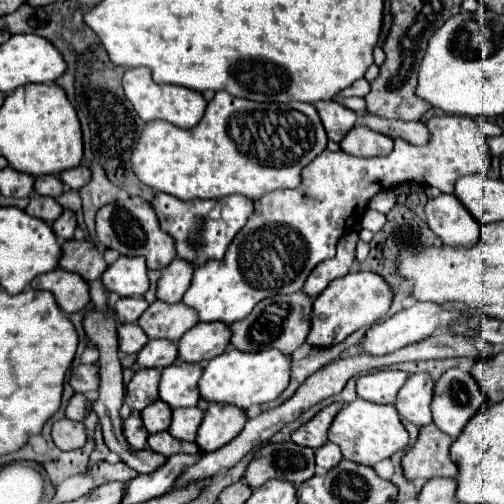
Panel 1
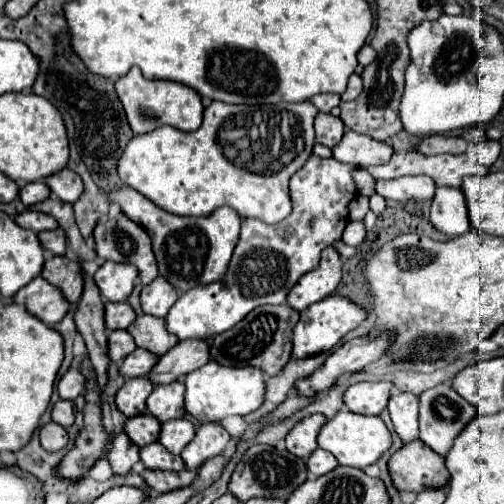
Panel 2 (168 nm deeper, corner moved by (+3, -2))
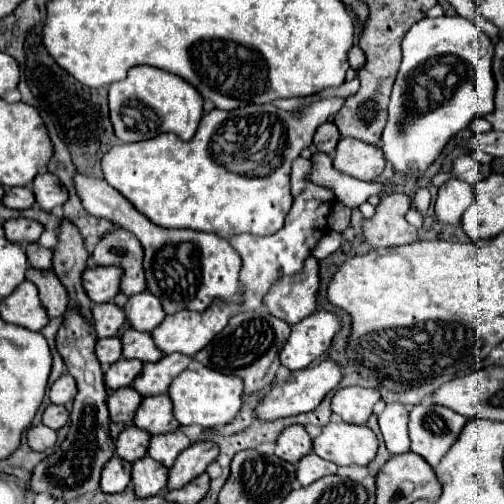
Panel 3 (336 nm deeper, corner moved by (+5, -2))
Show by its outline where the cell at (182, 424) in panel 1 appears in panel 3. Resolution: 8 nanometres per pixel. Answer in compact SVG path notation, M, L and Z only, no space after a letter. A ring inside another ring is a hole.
M175 431L175 433L163 433L163 435L155 435L149 439L149 451L147 455L155 461L159 461L161 465L165 465L167 469L173 467L177 455L187 449L191 445L189 437L183 431Z

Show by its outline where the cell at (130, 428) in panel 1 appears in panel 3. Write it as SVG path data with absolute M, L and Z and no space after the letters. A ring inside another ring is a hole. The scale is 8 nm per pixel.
M117 455L105 465L103 475L101 475L101 491L105 495L113 495L119 491L125 491L127 485L131 483L131 465L123 463Z

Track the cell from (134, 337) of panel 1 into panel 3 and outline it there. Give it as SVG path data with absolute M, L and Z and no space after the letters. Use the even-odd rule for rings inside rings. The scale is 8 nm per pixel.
M107 337L107 339L99 339L97 347L95 347L95 355L99 359L99 363L115 363L121 359L121 339L119 337Z

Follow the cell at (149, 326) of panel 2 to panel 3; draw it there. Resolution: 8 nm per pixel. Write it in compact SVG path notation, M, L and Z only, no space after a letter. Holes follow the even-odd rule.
M127 329L123 333L121 341L123 341L123 357L125 359L139 359L143 363L155 363L163 357L159 353L159 349L155 347L155 343L151 341L149 333L139 333L139 331Z

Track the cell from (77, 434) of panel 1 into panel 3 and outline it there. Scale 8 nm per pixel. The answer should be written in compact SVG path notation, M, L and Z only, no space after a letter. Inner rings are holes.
M37 425L27 431L27 443L33 451L45 451L53 447L55 441L57 441L57 433L53 429L47 429L45 425Z

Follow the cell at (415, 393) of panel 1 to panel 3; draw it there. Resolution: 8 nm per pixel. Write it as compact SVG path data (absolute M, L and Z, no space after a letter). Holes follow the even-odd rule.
M389 403L379 415L379 429L385 441L385 447L391 455L401 455L409 451L407 435L407 411L401 403Z

